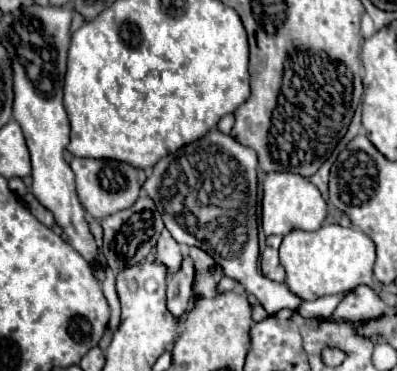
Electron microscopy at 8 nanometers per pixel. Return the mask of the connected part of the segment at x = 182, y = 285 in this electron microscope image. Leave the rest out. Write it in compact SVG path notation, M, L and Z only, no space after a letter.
M185 255L179 273L175 273L167 281L167 309L177 321L181 321L187 313L187 303L193 295L191 285L193 285L193 261Z

